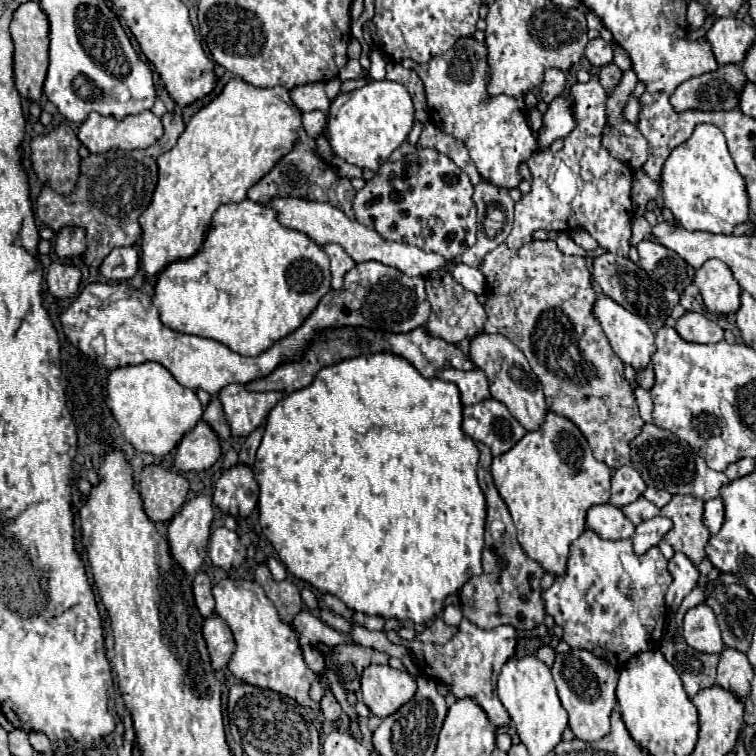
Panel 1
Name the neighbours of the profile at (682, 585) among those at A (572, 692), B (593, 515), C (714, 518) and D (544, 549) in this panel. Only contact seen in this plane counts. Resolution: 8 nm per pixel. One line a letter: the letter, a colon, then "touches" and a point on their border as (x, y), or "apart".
A: apart
B: apart
C: apart
D: apart

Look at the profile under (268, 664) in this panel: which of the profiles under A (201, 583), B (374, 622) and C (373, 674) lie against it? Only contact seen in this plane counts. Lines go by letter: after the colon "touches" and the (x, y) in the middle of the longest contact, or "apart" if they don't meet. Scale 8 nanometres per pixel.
A: touches (213, 599)
B: apart
C: apart

